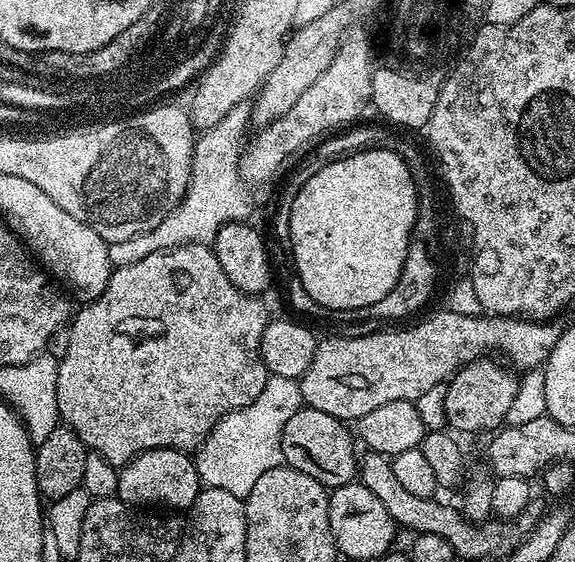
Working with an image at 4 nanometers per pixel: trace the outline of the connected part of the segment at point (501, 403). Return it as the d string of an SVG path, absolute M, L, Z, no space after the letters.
M485 357L475 359L473 363L465 363L446 383L447 426L453 432L465 431L468 435L475 431L495 432L505 426L505 419L518 394L519 385L517 372L495 358Z

